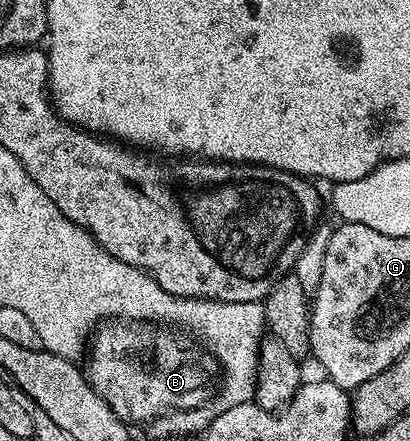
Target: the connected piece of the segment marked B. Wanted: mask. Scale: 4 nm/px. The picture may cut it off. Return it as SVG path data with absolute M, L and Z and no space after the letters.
M122 320L107 321L94 332L88 346L88 357L85 359L87 362L84 373L87 382L110 405L118 418L127 424L149 424L155 418L161 418L175 410L195 410L197 406L207 405L213 394L215 397L214 377L219 377L220 367L213 353L207 352L201 345L189 346L182 338L162 338L154 346L154 363L146 362L142 355L146 350L146 342L138 335L137 329L139 330L137 325L127 324Z

